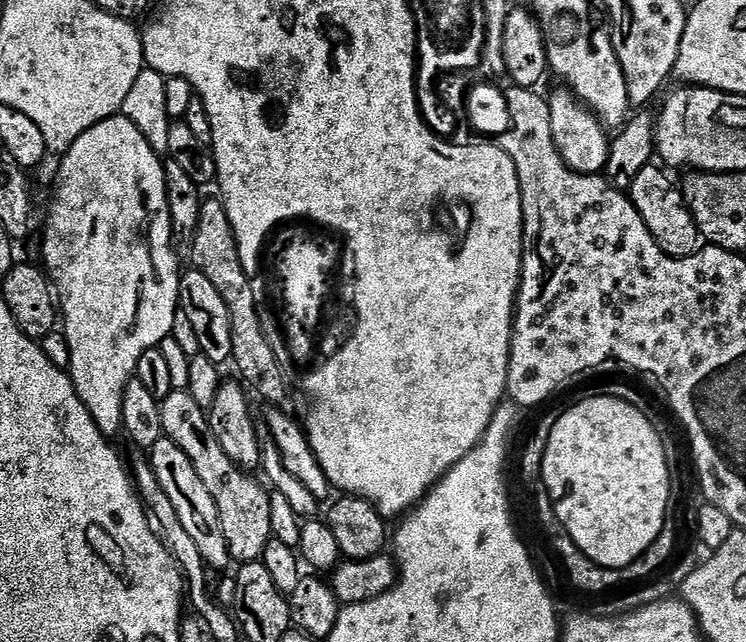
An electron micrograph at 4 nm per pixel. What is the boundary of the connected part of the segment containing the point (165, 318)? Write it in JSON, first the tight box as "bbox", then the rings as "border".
{"bbox":[43,114,181,438],"border":[[[117,114],[98,122],[68,152],[63,153],[60,164],[60,177],[56,180],[56,197],[52,200],[52,209],[48,212],[48,225],[44,228],[44,261],[43,267],[50,273],[50,279],[58,293],[62,305],[62,331],[69,344],[70,362],[68,368],[72,377],[72,385],[78,398],[90,410],[98,430],[103,436],[115,438],[120,436],[124,422],[122,420],[122,394],[126,394],[126,386],[136,375],[136,367],[146,354],[146,350],[159,348],[166,337],[172,335],[174,316],[180,306],[181,261],[172,242],[172,223],[170,222],[170,206],[166,202],[166,178],[161,157],[151,148],[150,142],[139,132],[134,122],[123,114]]]}

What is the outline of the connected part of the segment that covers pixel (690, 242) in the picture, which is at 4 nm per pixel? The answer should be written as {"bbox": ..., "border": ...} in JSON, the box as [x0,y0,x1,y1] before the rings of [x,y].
{"bbox":[630,163,701,256],"border":[[[650,163],[642,170],[638,170],[638,178],[634,178],[630,189],[633,205],[642,216],[647,230],[653,235],[654,242],[667,256],[690,256],[701,247],[700,231],[696,229],[696,223],[677,181],[675,184],[663,167],[660,167],[661,169],[656,167],[655,163]]]}

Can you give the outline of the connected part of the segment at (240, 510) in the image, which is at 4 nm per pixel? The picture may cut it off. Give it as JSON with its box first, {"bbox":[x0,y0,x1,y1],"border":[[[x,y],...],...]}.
{"bbox":[160,390,274,564],"border":[[[173,390],[169,396],[160,401],[162,426],[167,439],[174,441],[180,449],[194,462],[198,478],[206,482],[206,490],[214,497],[218,506],[220,521],[228,539],[228,555],[240,564],[259,561],[264,555],[266,546],[274,538],[270,522],[269,489],[255,480],[251,471],[245,471],[231,460],[222,450],[222,445],[214,436],[208,421],[206,409],[195,402],[187,390]]]}

